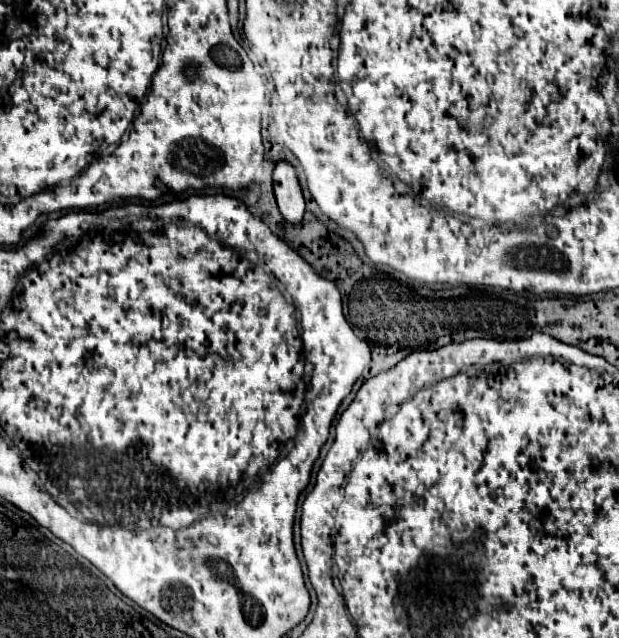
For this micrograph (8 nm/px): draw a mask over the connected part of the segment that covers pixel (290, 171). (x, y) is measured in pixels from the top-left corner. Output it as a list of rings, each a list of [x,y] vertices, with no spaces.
[[[278,163],[274,169],[274,193],[282,217],[288,223],[298,225],[304,215],[304,197],[296,179],[296,171],[288,163]]]

